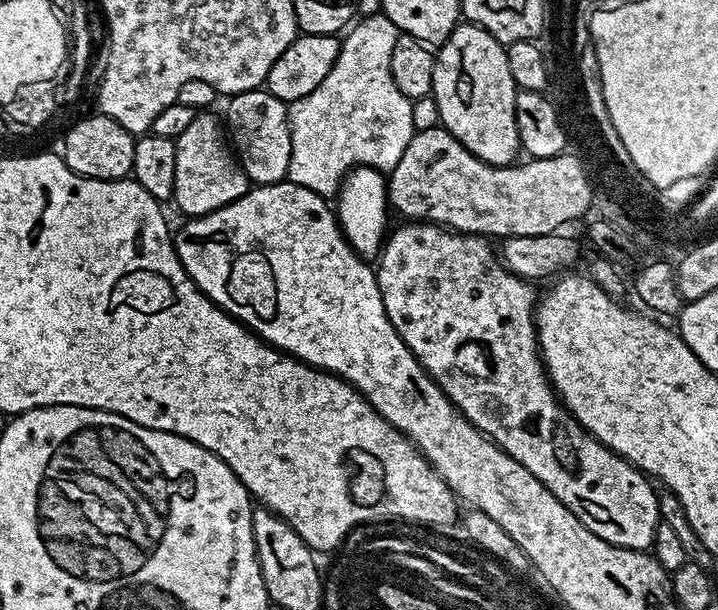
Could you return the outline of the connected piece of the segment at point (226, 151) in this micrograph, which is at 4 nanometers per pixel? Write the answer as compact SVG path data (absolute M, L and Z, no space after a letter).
M193 115L190 126L186 126L186 130L182 130L182 134L175 137L175 141L178 162L174 162L174 194L172 200L185 212L185 217L195 218L217 212L219 208L225 208L226 205L234 203L235 200L247 194L250 187L249 178L230 147L225 125L221 121L219 124L212 116Z

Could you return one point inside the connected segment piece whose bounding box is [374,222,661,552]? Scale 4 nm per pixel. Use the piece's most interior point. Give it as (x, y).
(471, 323)

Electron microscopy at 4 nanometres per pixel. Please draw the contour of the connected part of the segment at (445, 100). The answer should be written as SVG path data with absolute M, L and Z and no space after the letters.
M461 22L456 25L455 30L450 34L450 38L446 38L444 43L439 45L438 51L435 53L436 65L434 66L434 82L432 83L431 97L436 100L438 114L440 115L439 123L442 127L458 140L470 152L474 154L482 162L492 164L494 167L506 167L511 165L517 159L516 155L521 155L522 149L520 139L518 138L518 122L516 121L516 94L517 87L514 78L510 78L510 62L508 61L508 53L505 45L500 44L494 39L489 32L482 30L477 24L469 24Z

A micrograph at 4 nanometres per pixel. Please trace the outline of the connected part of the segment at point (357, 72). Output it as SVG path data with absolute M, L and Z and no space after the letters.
M382 14L361 19L359 23L343 37L340 45L340 53L338 54L338 62L334 62L330 74L326 74L326 78L322 78L322 82L317 88L310 94L306 94L306 98L294 100L288 104L290 166L288 167L288 175L286 177L287 183L306 186L306 190L314 190L314 194L318 194L325 198L332 198L339 193L345 177L353 168L376 168L377 171L388 174L392 171L392 168L398 166L399 159L402 158L402 154L405 153L407 146L410 145L412 135L416 132L416 128L411 113L413 101L408 100L406 94L402 94L402 90L398 90L398 86L394 86L394 78L390 74L390 53L394 51L394 42L396 41L397 35L398 30L394 26L394 22L390 22Z

